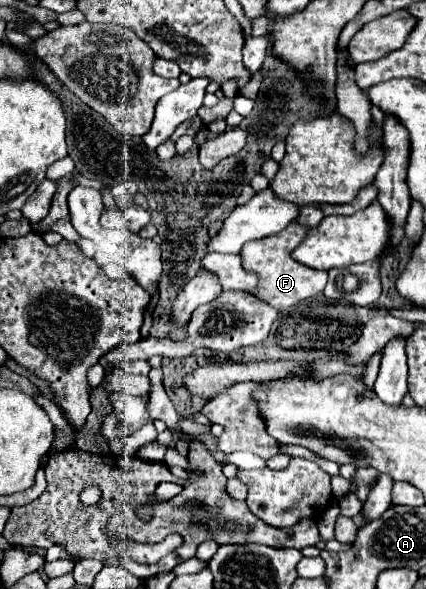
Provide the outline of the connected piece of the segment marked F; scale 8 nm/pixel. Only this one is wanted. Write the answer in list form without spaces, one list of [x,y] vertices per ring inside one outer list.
[[[293,221],[281,233],[263,237],[261,241],[249,241],[241,249],[243,269],[249,271],[249,273],[255,273],[259,277],[257,291],[249,291],[249,293],[255,295],[259,301],[269,303],[277,311],[283,311],[291,305],[297,305],[303,299],[319,295],[323,291],[325,283],[327,283],[327,271],[309,269],[309,267],[305,267],[305,265],[291,259],[291,251],[299,245],[299,241],[303,241],[305,235],[307,235],[307,227],[301,227],[299,223]]]

